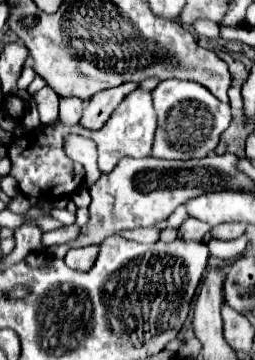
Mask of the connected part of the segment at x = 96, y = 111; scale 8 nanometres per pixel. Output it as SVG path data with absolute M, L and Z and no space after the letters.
M123 83L119 87L105 89L105 91L97 93L95 97L91 97L83 107L81 125L85 129L101 129L105 125L105 121L111 117L113 109L123 101L123 97L137 87L139 87L137 83Z

